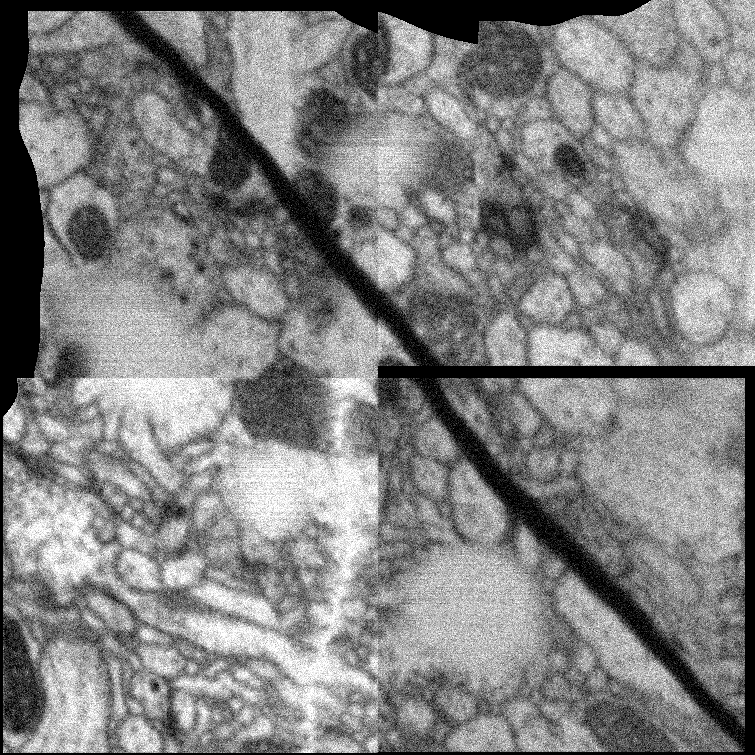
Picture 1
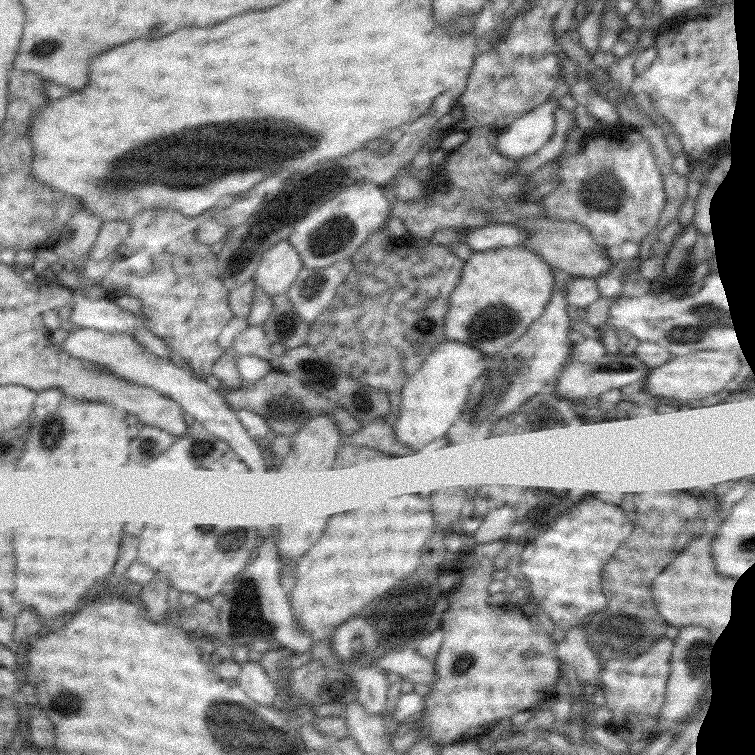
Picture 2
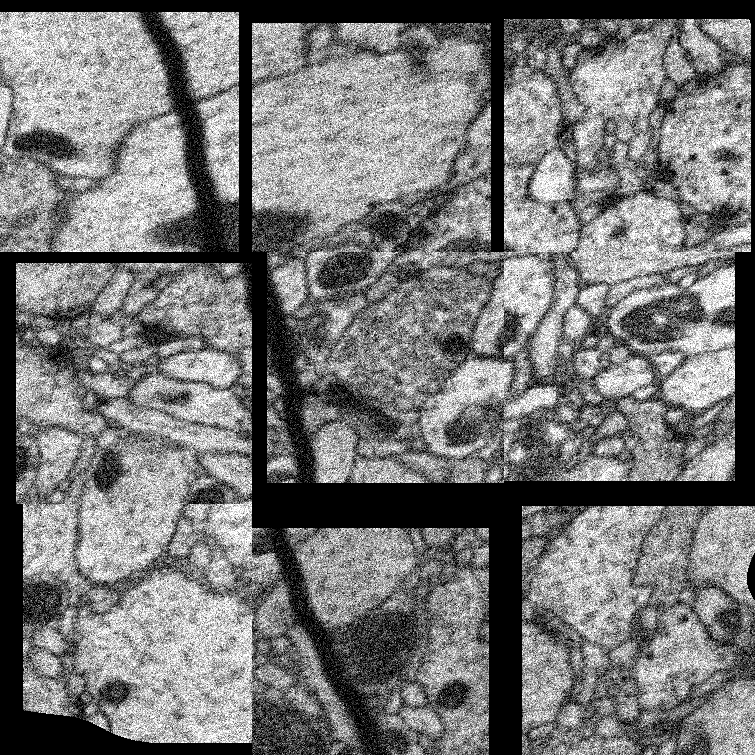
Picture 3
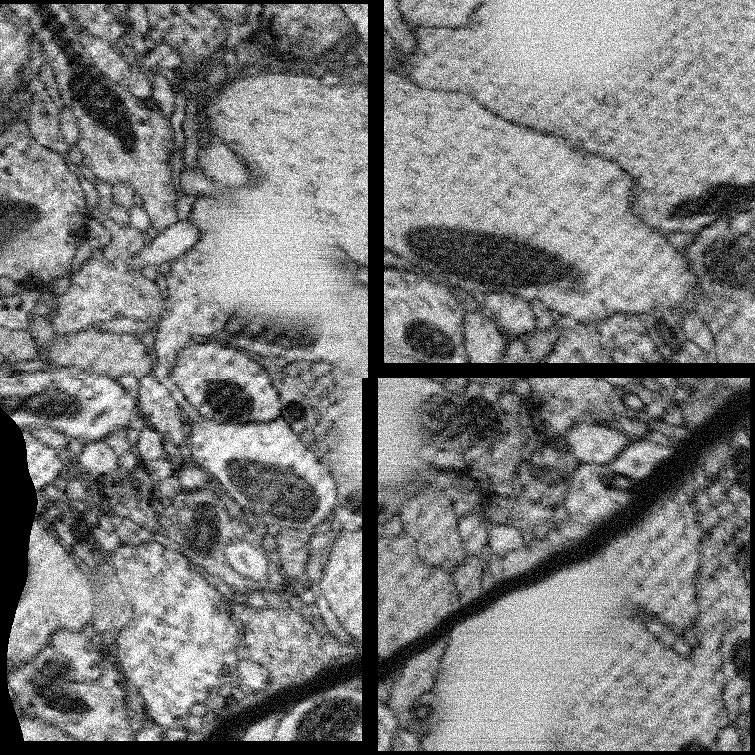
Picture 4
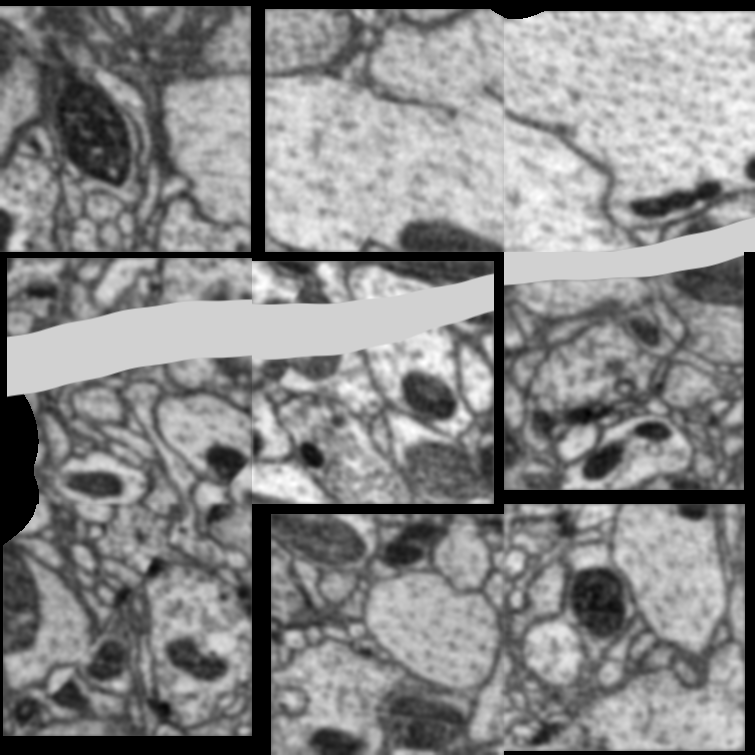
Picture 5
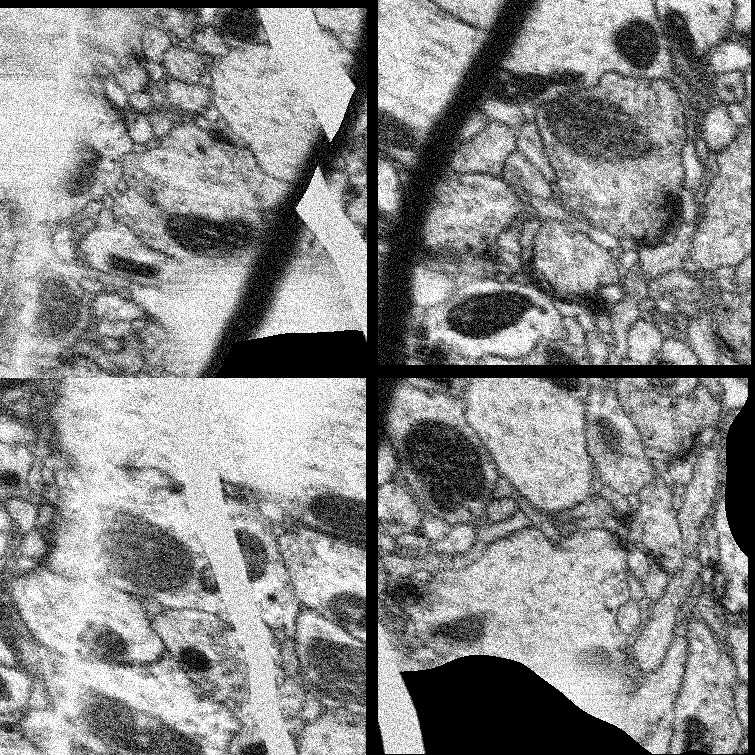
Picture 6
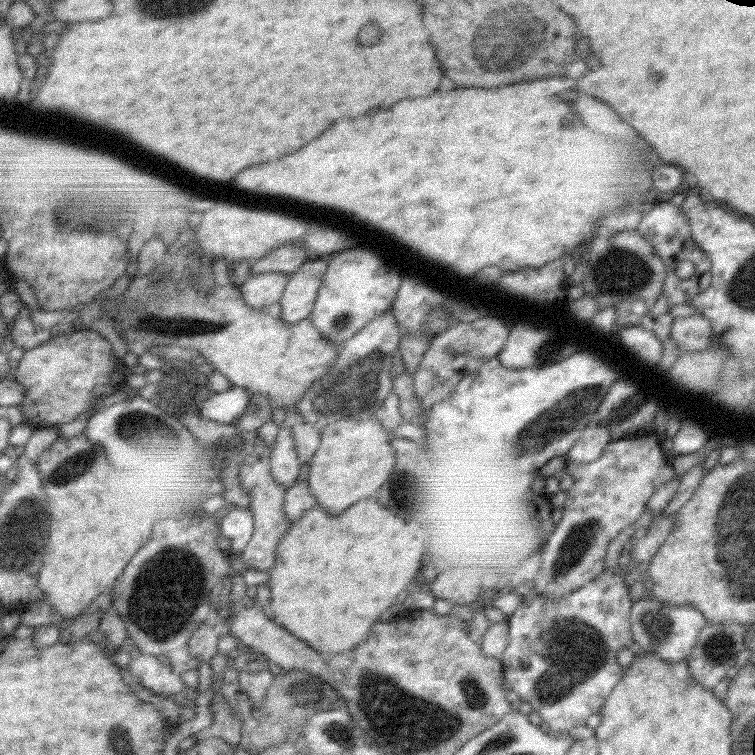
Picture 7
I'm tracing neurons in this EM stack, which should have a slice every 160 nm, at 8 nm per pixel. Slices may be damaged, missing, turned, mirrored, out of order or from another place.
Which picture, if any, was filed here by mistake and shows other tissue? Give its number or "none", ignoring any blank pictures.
1

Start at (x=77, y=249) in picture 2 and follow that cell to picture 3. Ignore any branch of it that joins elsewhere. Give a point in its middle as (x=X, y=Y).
(x=107, y=303)

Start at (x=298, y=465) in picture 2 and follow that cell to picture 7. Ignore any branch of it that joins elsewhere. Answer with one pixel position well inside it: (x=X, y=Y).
(x=353, y=459)

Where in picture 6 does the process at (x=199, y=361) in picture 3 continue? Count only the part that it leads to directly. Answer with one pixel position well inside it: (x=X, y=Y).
(x=427, y=288)

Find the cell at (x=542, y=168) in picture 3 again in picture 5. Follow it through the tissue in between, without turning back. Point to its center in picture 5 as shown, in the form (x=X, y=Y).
(x=123, y=270)

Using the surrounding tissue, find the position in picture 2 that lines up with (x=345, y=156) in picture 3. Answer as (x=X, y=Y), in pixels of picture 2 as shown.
(x=392, y=69)

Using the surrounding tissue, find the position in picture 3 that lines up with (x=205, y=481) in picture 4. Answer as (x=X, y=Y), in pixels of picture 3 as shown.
(x=526, y=402)

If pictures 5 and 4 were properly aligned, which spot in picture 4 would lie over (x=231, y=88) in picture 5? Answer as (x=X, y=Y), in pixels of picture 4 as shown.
(x=242, y=86)

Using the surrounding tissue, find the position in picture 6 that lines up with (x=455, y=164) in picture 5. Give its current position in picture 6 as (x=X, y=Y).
(x=392, y=54)

